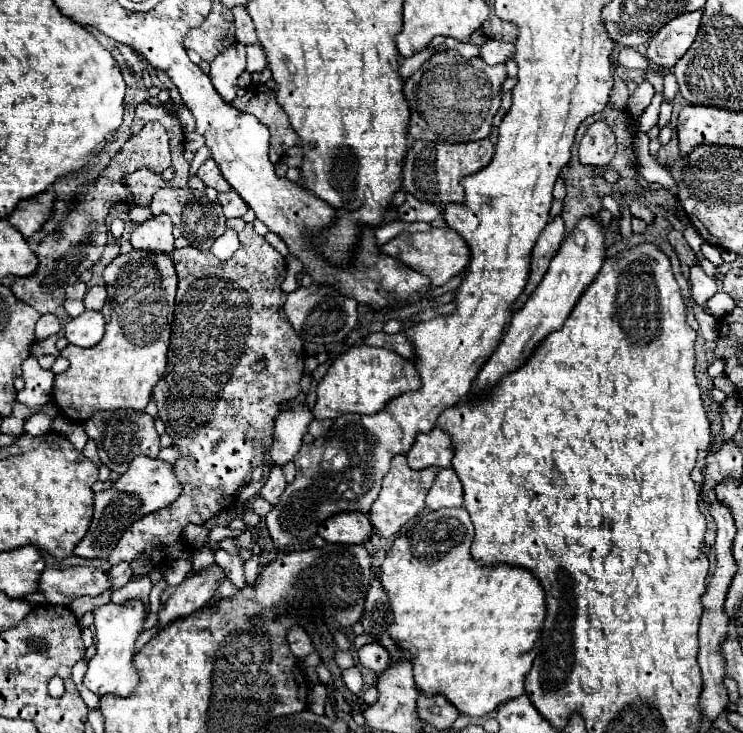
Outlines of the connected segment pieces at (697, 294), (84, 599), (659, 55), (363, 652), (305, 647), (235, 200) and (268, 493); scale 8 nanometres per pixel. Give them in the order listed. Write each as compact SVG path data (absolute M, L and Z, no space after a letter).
M695 263L695 265L691 267L691 277L689 277L689 281L691 281L691 295L693 295L693 299L697 301L697 305L705 307L705 303L717 293L717 283L715 283L715 279L707 277L707 273L701 269L701 265Z
M105 591L103 595L97 597L82 596L76 598L70 605L71 611L77 618L83 616L86 612L92 611L95 607L109 603L111 599L111 591Z
M703 9L693 13L683 13L671 19L667 25L663 25L649 41L649 47L647 47L649 61L659 67L675 65L679 57L683 57L683 53L691 47L697 35L701 17L703 17Z
M377 641L363 645L357 653L359 653L359 661L361 661L361 665L367 667L367 669L371 669L373 673L385 671L385 669L389 667L389 663L391 663L391 655L389 655L389 651L387 651L381 643L377 643Z
M291 627L287 631L287 643L293 655L309 655L313 651L313 643L309 639L309 635L301 629L301 627Z
M233 189L227 191L227 193L219 193L217 201L223 207L223 213L225 213L227 219L231 219L231 217L243 217L245 211L247 211L247 205L243 205L241 197Z
M271 469L269 479L265 481L265 485L259 491L259 497L263 497L265 501L269 501L271 505L279 505L281 501L281 493L285 491L285 477L283 477L283 469Z

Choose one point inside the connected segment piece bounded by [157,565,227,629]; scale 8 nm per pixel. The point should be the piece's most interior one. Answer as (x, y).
(177, 602)

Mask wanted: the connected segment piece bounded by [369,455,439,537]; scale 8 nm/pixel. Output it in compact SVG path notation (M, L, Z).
M395 455L393 457L391 469L383 477L381 493L379 493L377 501L373 503L373 507L369 511L369 519L371 519L371 523L375 525L375 529L381 537L395 537L409 519L413 519L415 515L419 515L425 509L425 497L427 497L427 493L429 493L433 481L437 477L437 471L439 469L435 469L435 467L423 469L423 471L413 471L407 465L405 455Z

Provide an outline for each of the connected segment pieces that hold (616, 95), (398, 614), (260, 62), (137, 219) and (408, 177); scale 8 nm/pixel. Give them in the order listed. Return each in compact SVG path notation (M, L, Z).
M613 73L613 77L615 77L615 83L613 83L613 93L611 93L611 101L609 101L609 105L611 105L611 107L625 109L625 107L627 107L627 99L629 99L627 83L625 83L619 75L615 75L615 73Z
M463 507L455 509L439 509L439 511L423 511L419 517L411 521L411 525L395 539L393 547L387 551L387 557L381 565L381 585L389 595L391 611L393 611L393 623L389 627L389 637L401 647L399 659L411 659L413 675L419 691L423 691L427 697L443 695L449 703L453 703L459 713L471 715L471 717L483 717L491 711L495 711L499 705L507 703L509 699L515 699L525 693L525 677L531 671L531 663L539 653L539 637L545 621L545 605L543 605L543 587L527 573L527 569L511 569L509 565L495 565L491 569L477 565L471 555L469 547L473 541L473 523L469 519L469 513Z
M247 45L247 71L249 73L261 71L267 67L265 63L267 63L267 59L265 59L261 45Z
M131 205L129 209L129 217L131 221L136 224L140 224L152 216L150 207L141 207L137 205Z
M489 139L473 141L473 143L431 143L431 141L415 141L405 157L403 167L403 191L413 195L419 201L433 205L449 205L449 203L465 203L465 191L461 187L461 179L477 173L487 167L493 157L493 145Z

